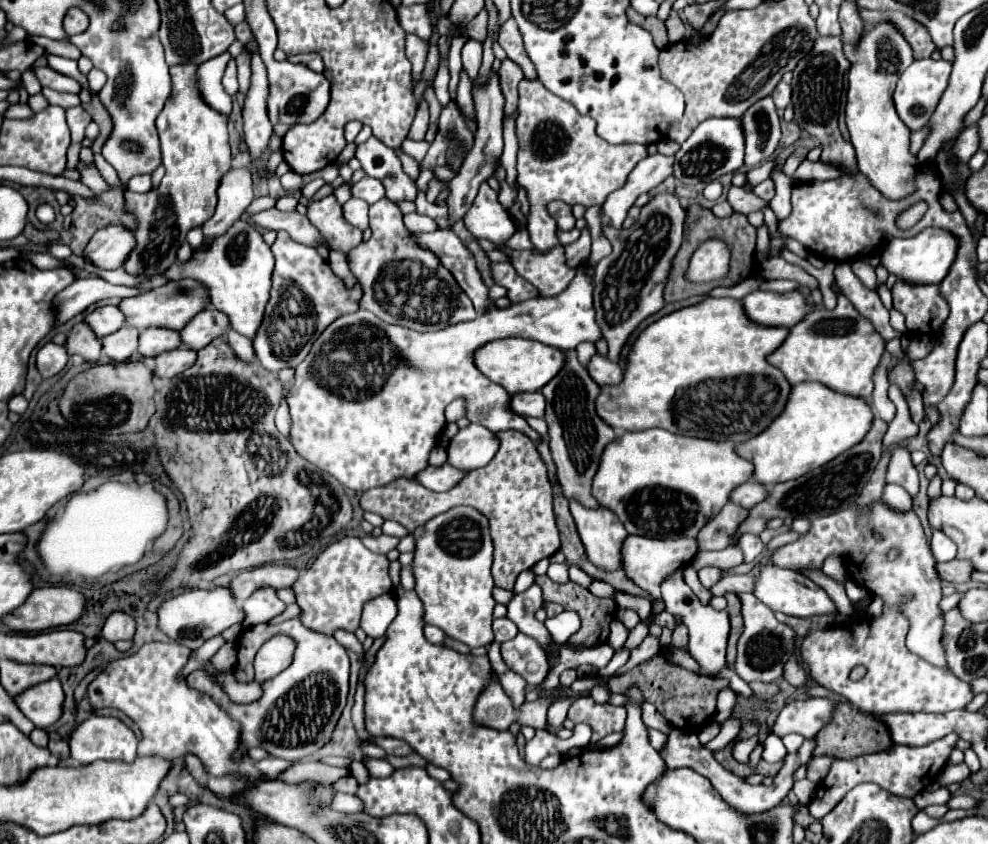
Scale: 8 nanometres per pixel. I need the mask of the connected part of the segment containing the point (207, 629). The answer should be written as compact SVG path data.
M214 587L214 589L192 589L184 591L168 601L164 601L158 609L160 629L176 643L190 647L192 651L202 647L210 637L220 635L228 627L242 623L246 619L244 609L236 603L230 587Z

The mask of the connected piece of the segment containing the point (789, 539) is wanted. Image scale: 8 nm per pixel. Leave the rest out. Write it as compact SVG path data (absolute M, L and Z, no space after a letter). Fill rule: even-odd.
M795 531L782 533L780 535L777 535L776 537L774 537L768 543L768 545L766 545L766 547L768 547L768 549L772 549L772 547L778 548L785 544L792 543L792 542L796 541L799 538L799 536L800 536L800 534Z

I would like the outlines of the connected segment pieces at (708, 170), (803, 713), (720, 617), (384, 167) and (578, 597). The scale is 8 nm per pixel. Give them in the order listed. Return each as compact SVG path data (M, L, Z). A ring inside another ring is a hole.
M712 117L700 123L692 135L682 143L682 149L676 153L674 175L686 183L710 183L726 173L734 173L744 165L744 137L742 137L742 121L736 117Z
M830 699L792 701L780 711L772 727L772 733L776 737L784 737L786 733L800 733L804 737L814 737L824 725L832 721L834 707L836 703Z
M674 573L670 579L662 583L662 599L666 603L666 611L678 615L682 623L690 631L690 655L700 663L706 675L714 675L726 667L726 641L730 633L730 615L728 611L716 611L712 605L702 605L692 589L684 583L680 573Z
M370 135L368 141L360 143L356 149L356 159L360 161L362 169L384 183L386 197L394 203L400 201L414 201L418 187L412 177L408 177L402 169L400 159L396 157L394 149L378 141L374 135Z
M540 575L536 577L536 583L542 587L544 591L544 604L548 602L560 603L564 609L568 611L576 611L582 619L582 627L578 633L574 633L566 643L568 645L584 645L584 647L598 647L602 645L602 629L604 629L604 635L608 633L608 625L612 621L612 615L616 611L616 603L612 599L600 599L596 595L592 595L588 589L580 587L578 583L574 581L568 581L564 585L560 583L554 583L548 579L548 575Z

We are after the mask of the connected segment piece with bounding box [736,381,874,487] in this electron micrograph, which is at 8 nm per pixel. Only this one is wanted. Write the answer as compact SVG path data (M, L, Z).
M798 383L784 413L758 437L740 443L738 455L754 465L754 479L766 487L798 479L810 469L822 467L852 445L858 445L874 421L874 409L866 399L832 391L822 383Z

